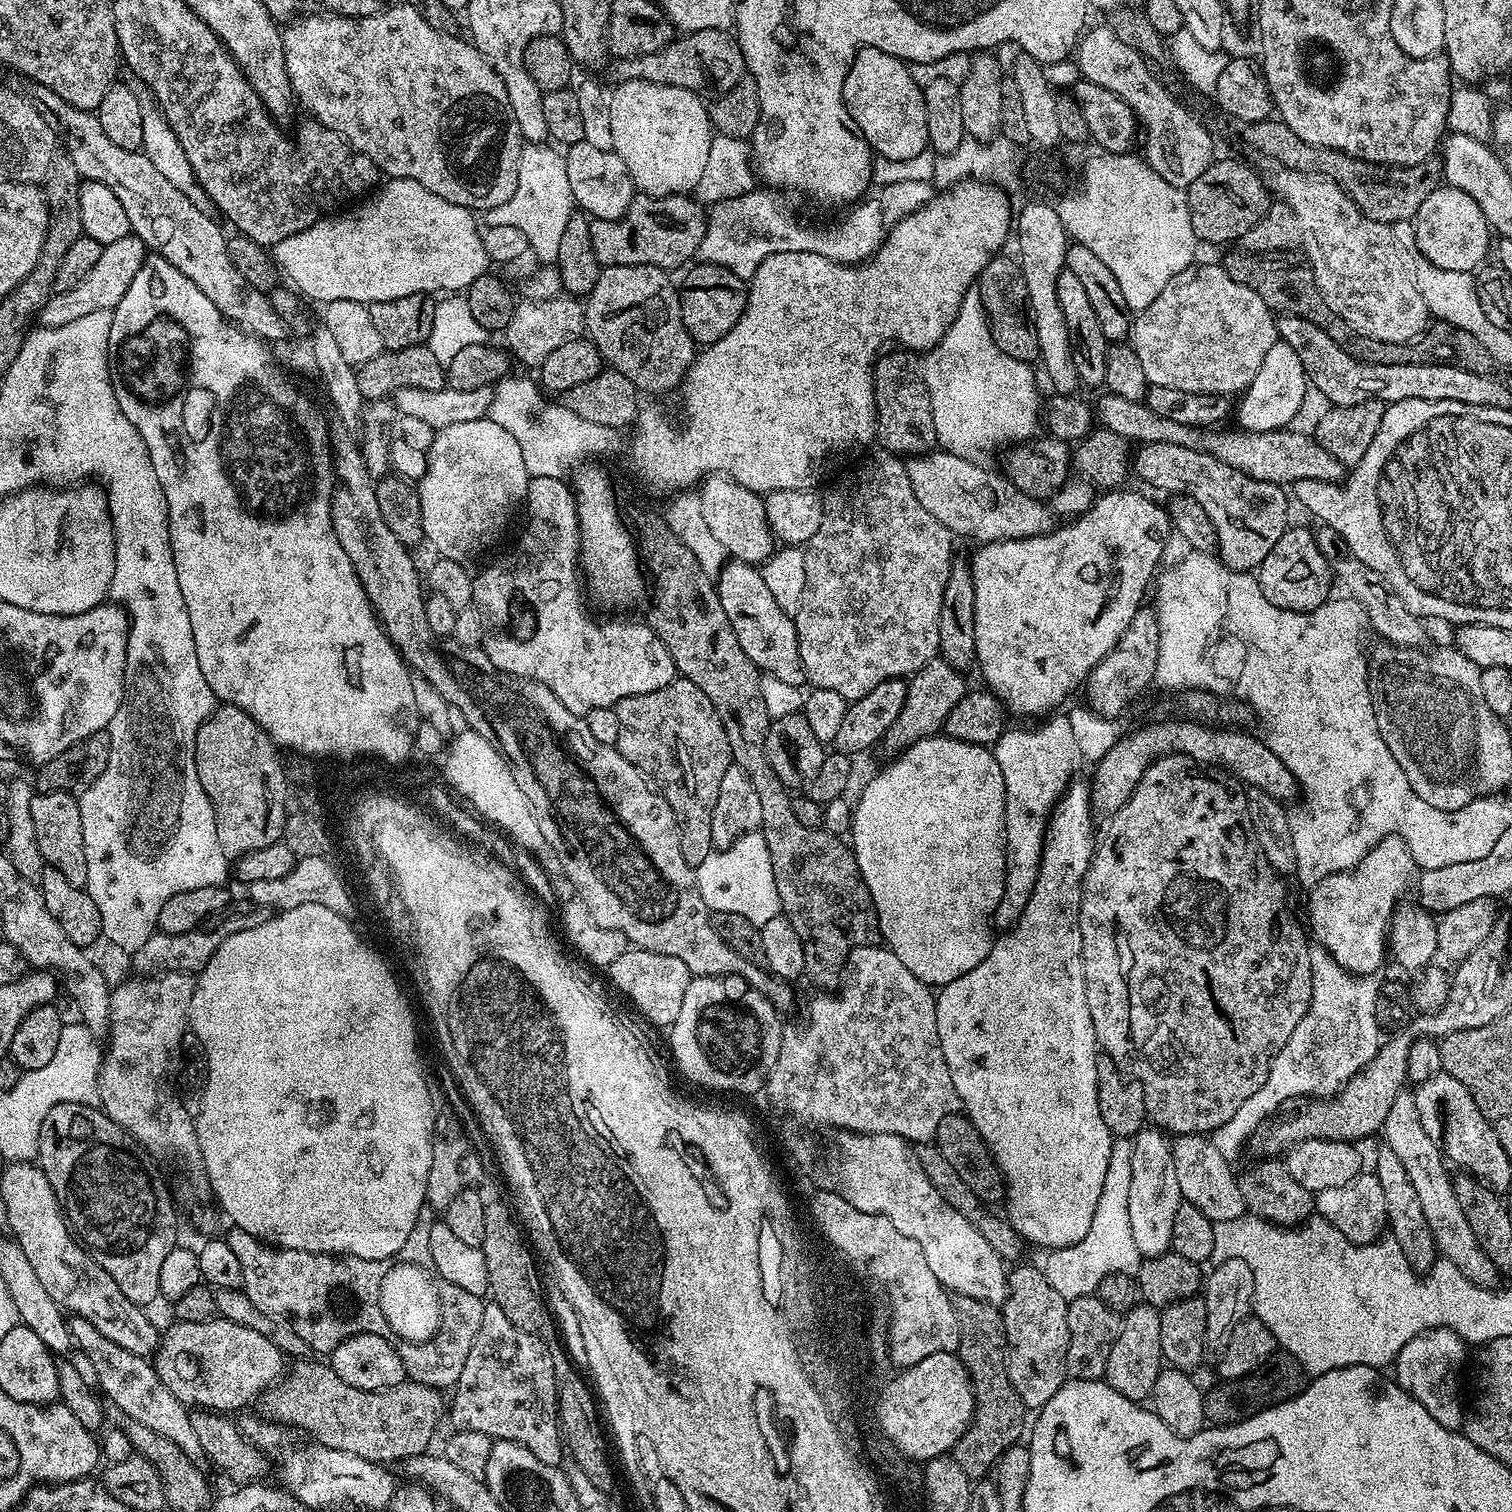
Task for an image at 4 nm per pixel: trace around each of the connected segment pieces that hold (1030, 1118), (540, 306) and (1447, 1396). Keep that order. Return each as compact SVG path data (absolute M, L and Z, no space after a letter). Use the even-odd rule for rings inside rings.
M1080 778L1073 779L1068 789L1060 796L1060 801L1052 809L1048 817L1048 833L1044 835L1044 853L1038 870L1038 882L1034 882L1034 894L1030 894L1030 902L1026 902L1026 910L1011 928L1001 931L992 941L990 954L974 966L974 970L966 970L962 978L954 978L954 982L943 985L935 993L936 1017L938 1018L938 1042L942 1042L942 1054L946 1058L946 1066L950 1066L950 1079L954 1081L954 1090L958 1090L958 1098L962 1105L963 1115L968 1117L976 1127L978 1134L986 1142L996 1160L996 1167L1006 1189L1006 1219L1014 1226L1016 1233L1026 1242L1037 1244L1043 1250L1074 1246L1086 1238L1090 1230L1090 1222L1094 1219L1094 1210L1098 1210L1098 1198L1102 1198L1102 1185L1106 1179L1106 1166L1110 1166L1110 1150L1114 1139L1112 1132L1102 1122L1102 1114L1098 1110L1098 1074L1096 1073L1096 1057L1098 1045L1094 1034L1094 1022L1090 1022L1090 1006L1086 1006L1086 982L1084 981L1084 959L1082 958L1082 934L1080 933L1080 895L1084 885L1084 876L1092 865L1094 836L1092 840L1092 794L1087 783Z
M561 294L549 300L521 299L502 336L508 339L506 348L513 357L516 355L524 364L539 366L558 346L581 339L585 332L584 304L577 297Z
M1430 1328L1402 1346L1394 1361L1394 1379L1402 1390L1406 1390L1406 1394L1410 1394L1410 1398L1426 1406L1426 1414L1432 1415L1434 1422L1459 1429L1466 1415L1466 1400L1460 1397L1460 1375L1467 1360L1469 1363L1470 1348L1461 1336L1449 1328Z

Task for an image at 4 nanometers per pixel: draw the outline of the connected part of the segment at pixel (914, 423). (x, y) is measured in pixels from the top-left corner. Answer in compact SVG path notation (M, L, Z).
M911 350L885 351L876 357L872 381L876 383L876 434L879 447L883 451L894 452L901 458L922 456L933 451L937 447L934 410L930 410L930 394L926 390L926 382L920 377L917 353Z

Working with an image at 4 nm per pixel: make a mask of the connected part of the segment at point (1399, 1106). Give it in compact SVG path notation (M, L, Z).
M1401 1091L1394 1104L1390 1106L1382 1129L1383 1136L1383 1143L1390 1150L1394 1150L1394 1154L1398 1154L1402 1167L1418 1194L1418 1203L1422 1206L1422 1214L1426 1214L1426 1222L1432 1231L1437 1253L1443 1259L1454 1262L1454 1266L1458 1266L1458 1270L1462 1270L1462 1274L1466 1274L1470 1282L1483 1288L1495 1289L1498 1273L1494 1262L1490 1262L1478 1238L1474 1238L1474 1230L1470 1230L1470 1222L1466 1222L1462 1206L1458 1206L1458 1198L1452 1189L1453 1177L1448 1176L1447 1170L1444 1169L1446 1157L1422 1127L1422 1121L1418 1118L1416 1097L1411 1091Z

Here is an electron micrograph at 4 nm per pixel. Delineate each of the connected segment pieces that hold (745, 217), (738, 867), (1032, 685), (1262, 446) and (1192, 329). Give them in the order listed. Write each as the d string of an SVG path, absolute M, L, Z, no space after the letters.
M753 190L738 198L723 200L707 209L698 253L703 263L726 266L728 270L734 270L738 278L748 282L758 266L762 266L762 262L770 258L770 254L809 252L822 254L840 264L861 264L879 250L886 235L882 210L875 199L865 199L851 205L845 211L848 213L837 222L836 228L811 228L788 213L788 208L780 197L783 195L772 190L760 191Z
M747 832L730 847L712 851L706 862L699 864L694 871L698 880L698 890L702 894L702 902L711 912L742 914L742 918L750 918L750 922L758 925L770 922L770 918L781 915L780 895L774 882L774 866L770 862L770 849L766 846L763 832Z
M1108 490L1096 500L1096 505L1088 506L1083 513L1064 522L1064 525L1053 527L1045 536L1031 536L1017 540L996 540L992 544L981 543L980 548L970 556L970 567L974 578L974 638L976 639L976 658L978 669L984 675L989 689L1004 703L1005 709L1016 716L1040 716L1051 713L1076 687L1087 681L1088 675L1114 650L1118 638L1126 634L1126 626L1130 626L1130 618L1145 603L1144 591L1149 591L1158 569L1160 559L1164 556L1164 543L1170 536L1168 510L1163 503L1155 504L1148 496L1140 492L1120 492L1124 490Z
M1104 394L1094 404L1094 416L1101 429L1108 429L1122 438L1137 445L1154 442L1170 442L1170 446L1186 446L1186 450L1198 450L1202 454L1210 454L1218 458L1226 466L1234 466L1234 470L1242 470L1250 478L1265 480L1281 486L1295 486L1301 482L1317 480L1321 486L1343 481L1346 469L1334 454L1322 450L1311 435L1304 432L1292 432L1291 427L1270 430L1269 432L1253 432L1251 430L1235 430L1224 432L1219 436L1216 430L1207 430L1198 426L1182 426L1182 422L1170 422L1170 418L1162 418L1150 410L1147 403L1130 398L1118 398Z
M1219 263L1200 264L1182 270L1135 317L1130 333L1130 343L1134 354L1142 361L1142 370L1146 373L1149 385L1170 386L1170 390L1187 392L1214 392L1217 394L1243 393L1254 382L1258 370L1262 370L1262 361L1270 346L1274 346L1277 337L1277 317L1272 309L1242 282L1234 282L1230 274Z

